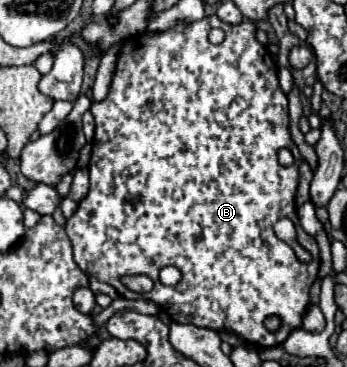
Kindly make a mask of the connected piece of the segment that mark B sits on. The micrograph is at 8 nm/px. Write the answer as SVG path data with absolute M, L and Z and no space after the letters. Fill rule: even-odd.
M206 16L198 22L178 22L176 26L168 28L168 30L156 32L156 36L134 36L134 38L126 38L122 42L122 48L118 52L118 62L114 68L114 76L112 76L112 82L108 88L108 96L102 102L94 102L90 108L90 112L96 120L96 134L94 134L92 154L90 154L90 164L88 164L90 192L78 204L72 218L66 220L66 234L72 240L74 262L80 266L80 270L84 270L86 274L94 276L100 282L114 286L122 298L152 300L152 302L160 304L160 308L174 322L194 324L194 326L210 328L216 332L232 332L232 334L240 336L242 342L254 346L256 350L264 350L264 348L280 346L292 330L302 326L302 318L310 304L310 286L318 278L320 254L318 254L316 240L312 236L308 236L302 230L302 226L298 224L294 196L296 196L296 188L298 188L298 164L302 162L302 156L300 156L298 148L294 146L290 132L288 132L288 98L280 90L280 84L278 84L278 66L272 62L272 56L266 50L266 46L262 46L256 40L254 32L256 32L256 26L248 20L244 20L238 26L232 26L232 24L224 24L218 16ZM210 28L224 28L226 42L212 46L208 42ZM282 148L288 148L294 154L292 166L280 166L278 150L282 150ZM280 218L290 218L294 222L296 232L298 232L298 242L314 256L312 264L302 264L298 258L294 258L294 250L286 242L276 238L272 226ZM164 266L176 266L182 272L182 280L176 286L164 286L158 280L158 272ZM124 274L146 274L154 280L154 288L148 294L136 294L122 284L120 278ZM272 314L282 318L282 328L276 334L268 332L262 322L266 316L272 316Z

